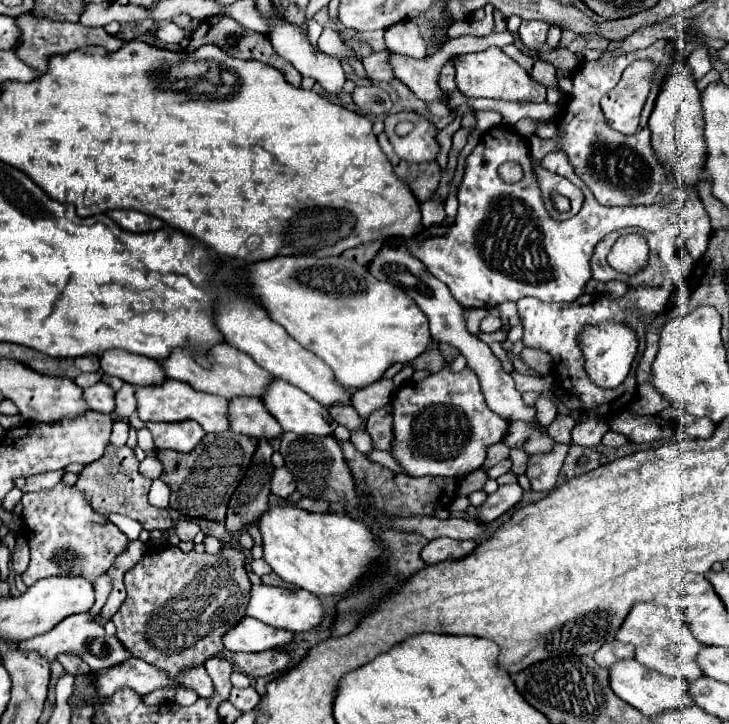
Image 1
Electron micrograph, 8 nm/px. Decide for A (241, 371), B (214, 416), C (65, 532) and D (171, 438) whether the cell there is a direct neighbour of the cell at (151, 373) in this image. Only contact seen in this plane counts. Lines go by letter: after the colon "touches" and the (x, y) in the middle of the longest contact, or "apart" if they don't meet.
A: touches (163, 369)
B: touches (151, 384)
C: apart
D: apart

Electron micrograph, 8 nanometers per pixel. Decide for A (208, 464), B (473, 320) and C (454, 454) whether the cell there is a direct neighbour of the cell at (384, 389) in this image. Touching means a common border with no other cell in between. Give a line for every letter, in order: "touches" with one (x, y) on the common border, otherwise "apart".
A: apart
B: apart
C: touches (392, 396)

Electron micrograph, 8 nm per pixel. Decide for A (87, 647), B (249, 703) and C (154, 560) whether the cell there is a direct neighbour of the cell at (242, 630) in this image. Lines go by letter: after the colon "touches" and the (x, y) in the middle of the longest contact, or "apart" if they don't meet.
A: apart
B: apart
C: touches (230, 629)

